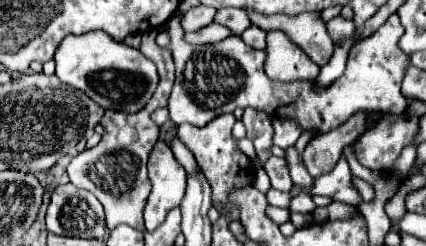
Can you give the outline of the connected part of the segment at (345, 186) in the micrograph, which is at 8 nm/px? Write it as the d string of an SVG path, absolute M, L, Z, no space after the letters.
M344 154L341 155L332 172L315 178L313 187L308 192L297 185L293 186L291 192L293 196L301 193L307 193L312 197L315 195L331 196L333 200L345 202L353 208L359 208L359 204L363 202L363 198L359 196L359 192L355 190L351 182L351 170L349 170Z

